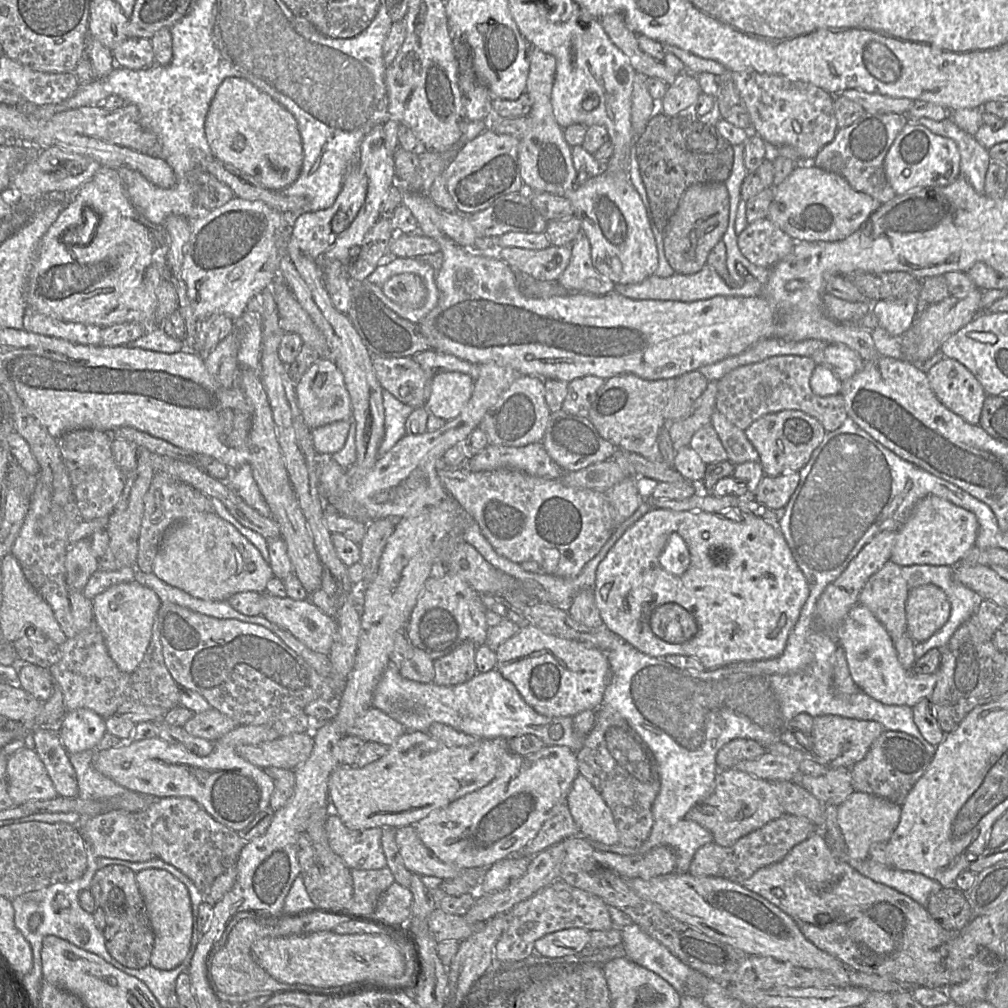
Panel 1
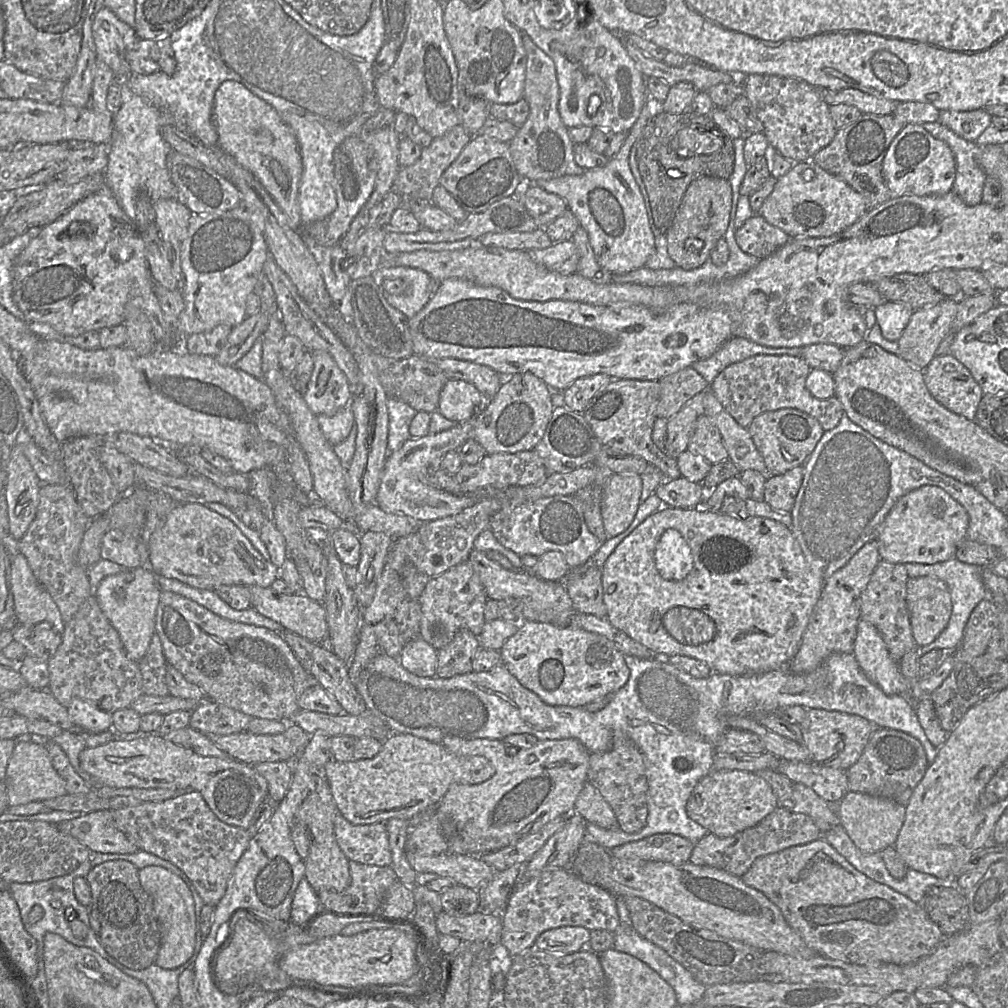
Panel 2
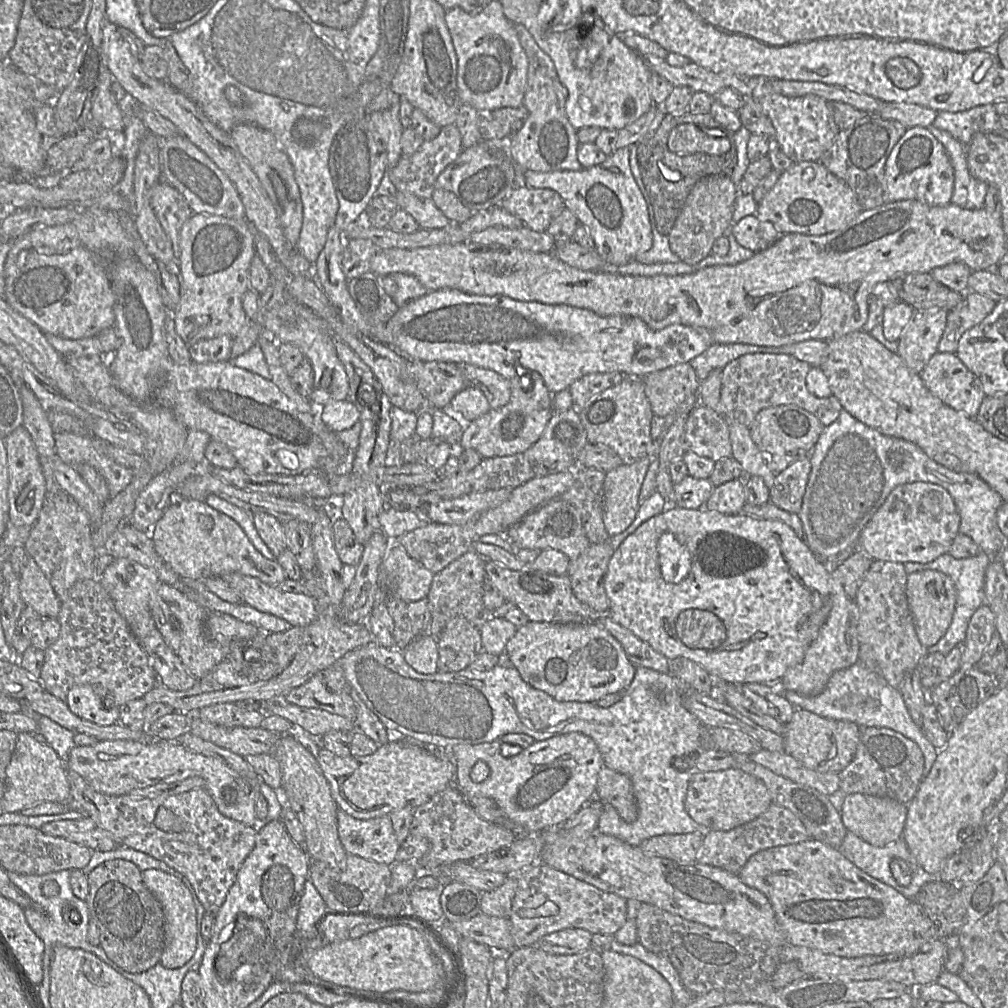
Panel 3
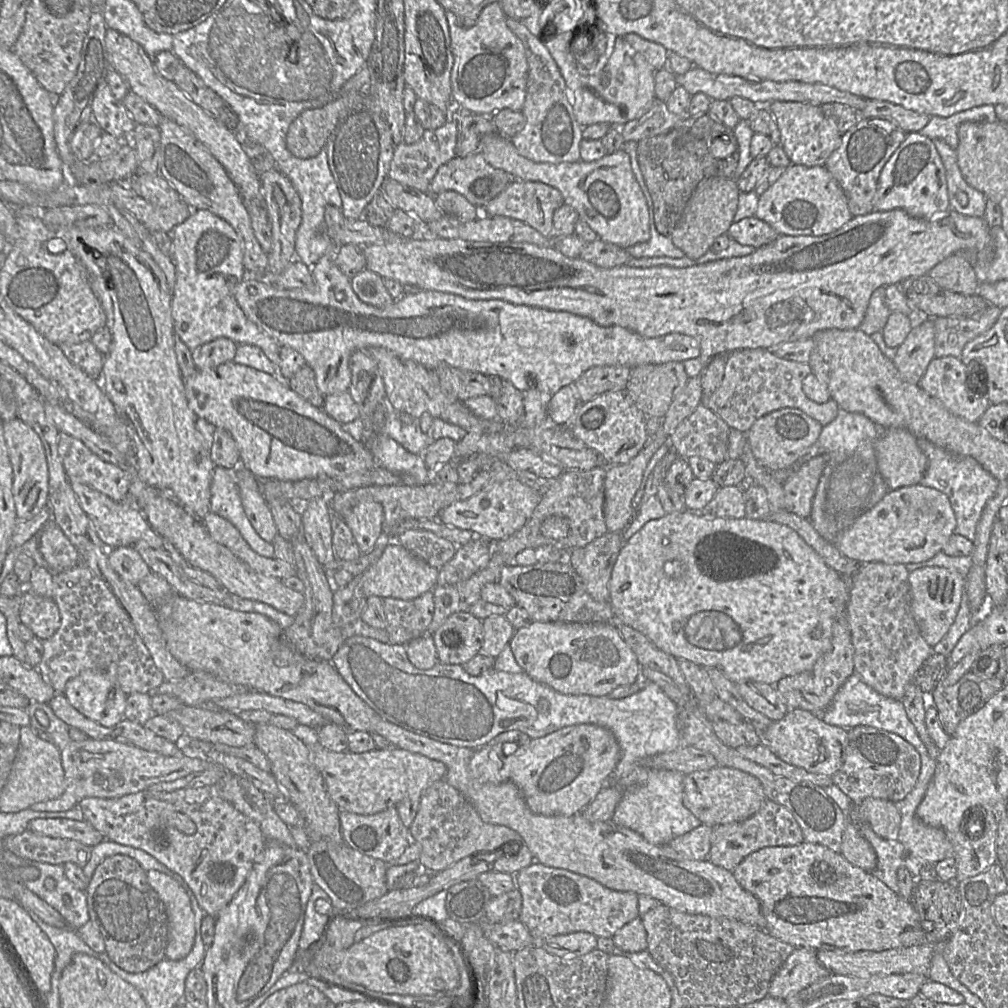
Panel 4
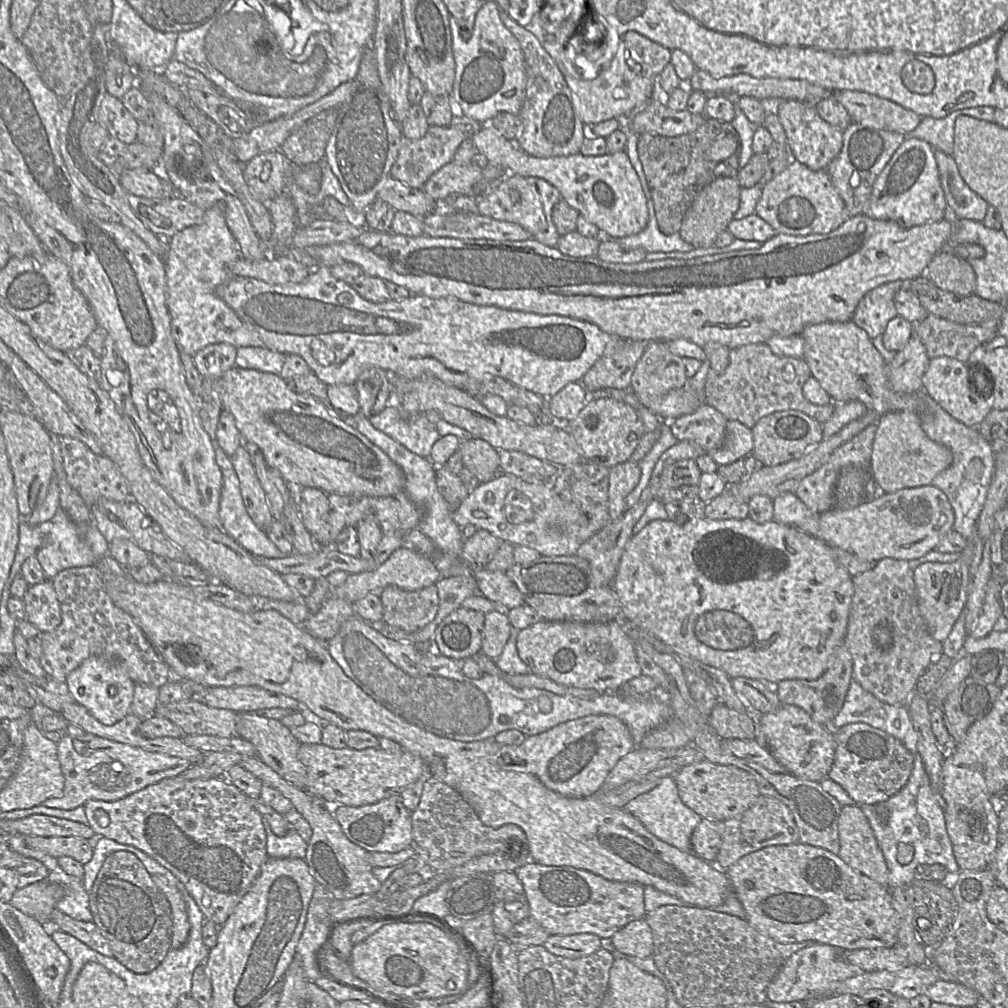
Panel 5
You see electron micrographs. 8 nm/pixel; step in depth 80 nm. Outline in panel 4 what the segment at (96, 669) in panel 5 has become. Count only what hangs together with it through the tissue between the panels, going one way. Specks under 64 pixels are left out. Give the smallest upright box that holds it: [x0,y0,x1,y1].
[64,671,127,727]

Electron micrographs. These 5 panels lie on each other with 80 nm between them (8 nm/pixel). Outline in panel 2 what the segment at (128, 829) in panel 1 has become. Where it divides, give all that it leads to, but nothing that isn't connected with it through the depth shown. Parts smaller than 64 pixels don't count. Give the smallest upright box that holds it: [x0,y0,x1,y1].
[57,810,138,854]

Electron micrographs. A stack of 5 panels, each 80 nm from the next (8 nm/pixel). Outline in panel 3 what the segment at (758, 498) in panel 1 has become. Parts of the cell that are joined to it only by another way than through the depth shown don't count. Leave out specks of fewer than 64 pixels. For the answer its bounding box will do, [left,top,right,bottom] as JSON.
[769,456,810,514]

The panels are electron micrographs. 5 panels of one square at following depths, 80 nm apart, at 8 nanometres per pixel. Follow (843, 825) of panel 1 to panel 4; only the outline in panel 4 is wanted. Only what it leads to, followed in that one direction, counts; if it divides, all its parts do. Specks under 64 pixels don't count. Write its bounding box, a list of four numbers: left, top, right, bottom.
[849,798,901,840]

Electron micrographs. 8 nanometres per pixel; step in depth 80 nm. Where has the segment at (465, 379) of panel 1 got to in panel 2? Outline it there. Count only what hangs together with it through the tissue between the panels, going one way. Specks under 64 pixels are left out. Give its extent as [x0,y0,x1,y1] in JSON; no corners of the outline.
[437,379,484,423]

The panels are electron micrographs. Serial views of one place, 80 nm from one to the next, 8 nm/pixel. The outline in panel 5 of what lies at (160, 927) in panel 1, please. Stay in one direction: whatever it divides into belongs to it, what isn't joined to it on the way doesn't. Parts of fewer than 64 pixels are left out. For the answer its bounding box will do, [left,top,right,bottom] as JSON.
[151,876,190,949]

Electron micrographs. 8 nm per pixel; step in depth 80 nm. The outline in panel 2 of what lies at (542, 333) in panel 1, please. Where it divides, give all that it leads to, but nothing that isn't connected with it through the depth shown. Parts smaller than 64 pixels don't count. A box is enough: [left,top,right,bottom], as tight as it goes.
[408,278,732,393]

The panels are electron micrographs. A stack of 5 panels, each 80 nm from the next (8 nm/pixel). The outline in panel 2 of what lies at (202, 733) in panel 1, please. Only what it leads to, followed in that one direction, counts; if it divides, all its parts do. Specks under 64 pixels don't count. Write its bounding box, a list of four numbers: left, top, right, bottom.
[189,700,250,736]

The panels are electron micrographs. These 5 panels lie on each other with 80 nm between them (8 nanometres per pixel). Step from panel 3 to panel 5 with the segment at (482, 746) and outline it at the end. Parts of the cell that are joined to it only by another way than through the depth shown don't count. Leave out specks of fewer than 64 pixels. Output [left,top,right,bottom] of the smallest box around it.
[499,715,634,798]

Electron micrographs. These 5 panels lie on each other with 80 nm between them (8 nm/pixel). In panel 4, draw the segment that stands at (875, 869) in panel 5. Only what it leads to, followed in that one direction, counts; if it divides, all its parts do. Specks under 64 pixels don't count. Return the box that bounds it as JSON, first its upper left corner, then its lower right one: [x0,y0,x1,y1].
[840,817,877,873]

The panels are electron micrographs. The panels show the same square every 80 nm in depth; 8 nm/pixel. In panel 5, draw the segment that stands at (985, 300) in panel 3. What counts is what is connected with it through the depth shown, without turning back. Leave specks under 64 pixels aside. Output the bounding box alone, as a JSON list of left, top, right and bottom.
[913,315,1000,363]

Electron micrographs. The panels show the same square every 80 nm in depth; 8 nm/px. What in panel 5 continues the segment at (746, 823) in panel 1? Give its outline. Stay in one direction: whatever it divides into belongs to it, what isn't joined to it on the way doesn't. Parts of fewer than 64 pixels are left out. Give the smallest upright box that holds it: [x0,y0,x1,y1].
[674,760,760,821]

